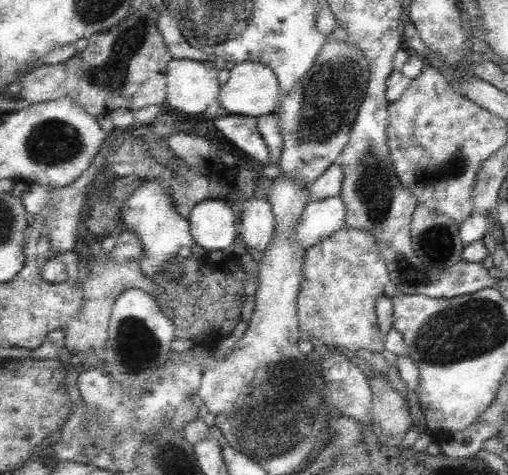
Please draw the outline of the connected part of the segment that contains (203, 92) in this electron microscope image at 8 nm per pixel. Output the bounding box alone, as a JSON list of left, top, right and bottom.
[166,58,220,115]

